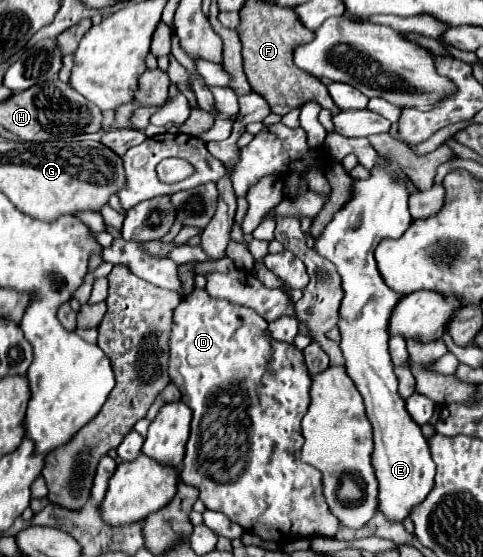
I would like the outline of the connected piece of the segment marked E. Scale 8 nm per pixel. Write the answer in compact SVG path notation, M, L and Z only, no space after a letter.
M384 155L378 157L384 161L384 165L374 167L368 179L352 181L350 199L322 229L314 249L322 257L330 259L342 275L344 299L338 321L342 335L340 349L346 359L346 371L356 383L366 405L366 415L374 427L372 465L378 479L380 509L388 519L402 521L410 513L410 507L422 503L422 499L426 499L430 493L436 465L430 457L430 449L426 447L426 439L420 427L410 419L404 407L404 399L398 395L398 381L388 353L388 319L400 295L390 291L378 273L374 249L386 237L400 237L412 217L408 213L408 175L394 159Z

